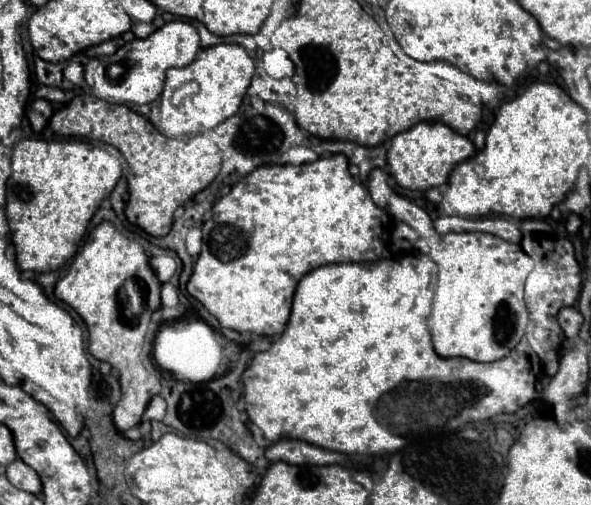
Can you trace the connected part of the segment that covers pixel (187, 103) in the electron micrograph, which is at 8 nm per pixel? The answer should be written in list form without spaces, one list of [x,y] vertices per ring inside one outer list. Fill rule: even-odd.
[[[218,43],[200,49],[198,57],[186,67],[170,67],[166,71],[166,85],[160,101],[160,131],[168,137],[192,135],[202,129],[210,129],[234,115],[246,95],[246,89],[254,77],[254,59],[246,53],[242,45],[234,43]],[[196,81],[198,91],[192,95],[182,93],[182,85]]]

